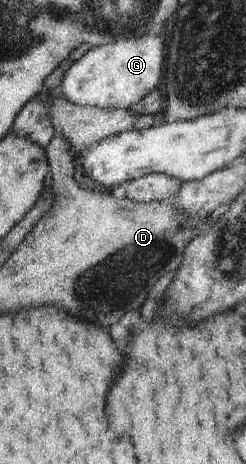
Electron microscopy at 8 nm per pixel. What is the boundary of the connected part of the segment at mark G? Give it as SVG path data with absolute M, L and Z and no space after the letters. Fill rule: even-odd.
M143 34L125 40L114 40L113 43L103 44L101 47L94 47L65 71L57 92L63 95L67 101L81 106L129 109L135 103L139 103L147 93L162 86L166 58L163 45L163 41L157 37L157 34Z

